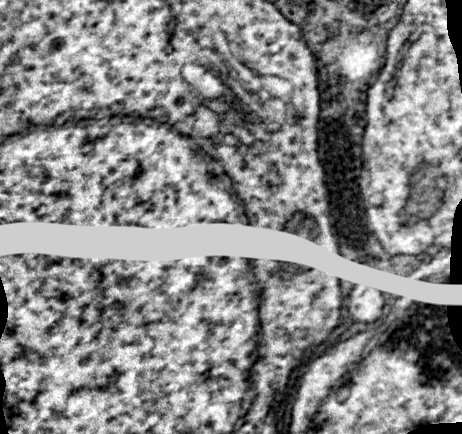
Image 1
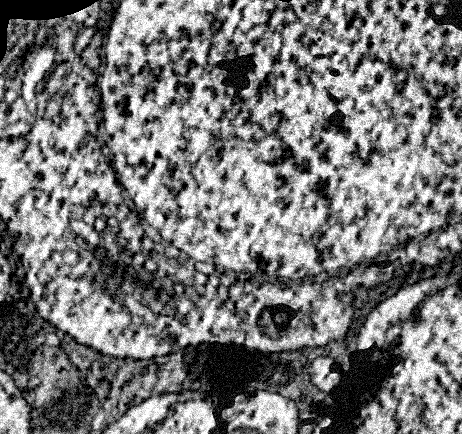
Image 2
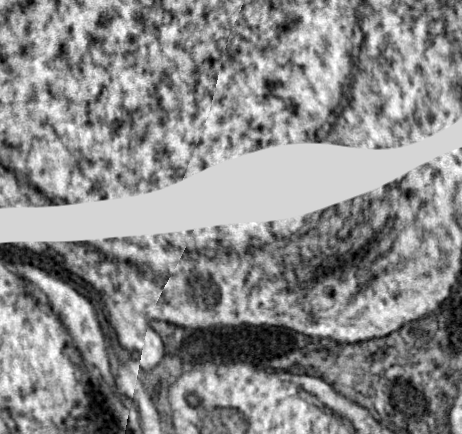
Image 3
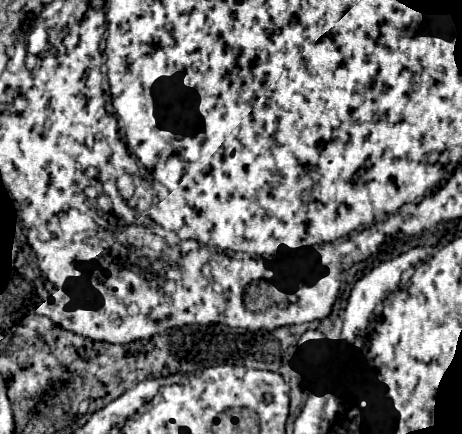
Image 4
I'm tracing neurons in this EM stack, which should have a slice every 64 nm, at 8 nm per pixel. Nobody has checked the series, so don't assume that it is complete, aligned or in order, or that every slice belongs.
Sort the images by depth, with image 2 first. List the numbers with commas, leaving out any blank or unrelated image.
2, 4, 3, 1

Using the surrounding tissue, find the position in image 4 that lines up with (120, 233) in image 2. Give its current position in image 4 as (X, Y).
(125, 197)

